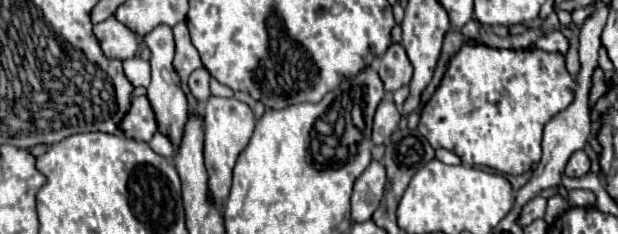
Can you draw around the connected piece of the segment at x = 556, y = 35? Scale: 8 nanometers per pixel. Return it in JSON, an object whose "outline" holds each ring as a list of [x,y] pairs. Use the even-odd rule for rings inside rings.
{"outline":[[[555,30],[553,34],[545,34],[545,38],[537,38],[535,46],[545,52],[559,52],[565,56],[569,52],[569,38],[563,32]]]}

